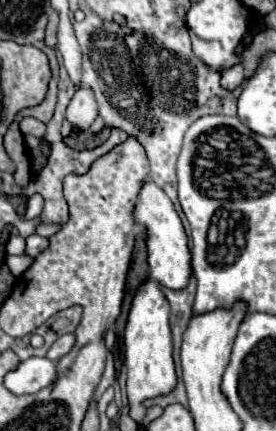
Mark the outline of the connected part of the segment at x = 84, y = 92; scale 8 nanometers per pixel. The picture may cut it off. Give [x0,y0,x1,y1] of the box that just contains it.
[67,87,97,129]

